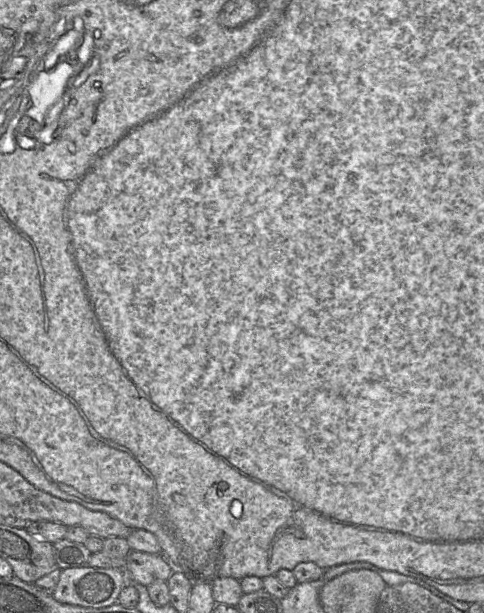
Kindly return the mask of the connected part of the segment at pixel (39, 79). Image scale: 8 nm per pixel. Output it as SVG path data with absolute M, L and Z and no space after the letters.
M63 63L35 74L27 86L26 92L30 98L28 108L24 113L26 117L33 115L35 124L30 131L34 133L34 139L37 142L48 144L52 141L52 135L49 137L44 119L48 110L63 95L71 78L71 66Z

